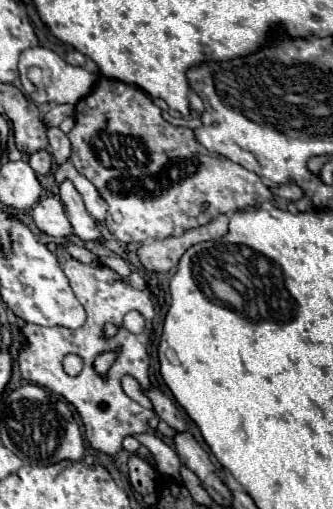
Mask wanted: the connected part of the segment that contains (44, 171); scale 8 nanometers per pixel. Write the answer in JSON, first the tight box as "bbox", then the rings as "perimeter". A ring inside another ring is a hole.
{"bbox":[29,151,53,175],"perimeter":[[[39,151],[39,153],[33,153],[29,157],[29,165],[31,169],[37,173],[37,175],[51,175],[51,169],[53,169],[53,161],[51,161],[51,155],[47,151]]]}

